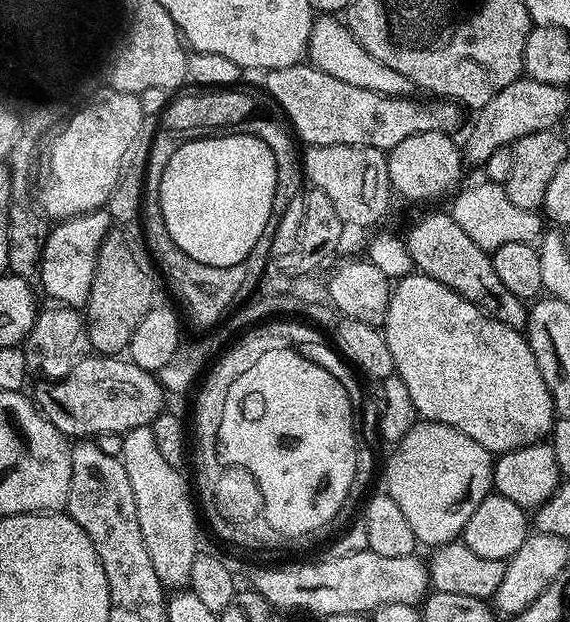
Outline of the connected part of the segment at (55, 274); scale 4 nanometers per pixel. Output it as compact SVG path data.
M105 208L94 210L91 214L81 214L78 218L62 221L56 226L58 227L55 230L50 229L46 233L45 241L41 247L39 286L42 286L53 297L52 301L54 303L81 308L88 303L91 296L91 284L95 280L95 272L97 271L97 257L101 251L102 244L105 243L106 236L111 233L109 212Z

